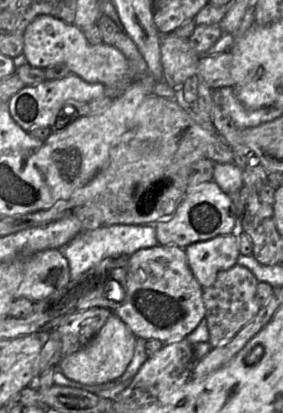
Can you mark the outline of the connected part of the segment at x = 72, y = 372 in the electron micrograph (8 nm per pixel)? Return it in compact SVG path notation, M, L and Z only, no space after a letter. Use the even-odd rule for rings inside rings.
M112 314L99 332L80 350L59 362L59 369L73 381L86 385L99 385L120 377L130 364L136 343L131 329L118 316Z

